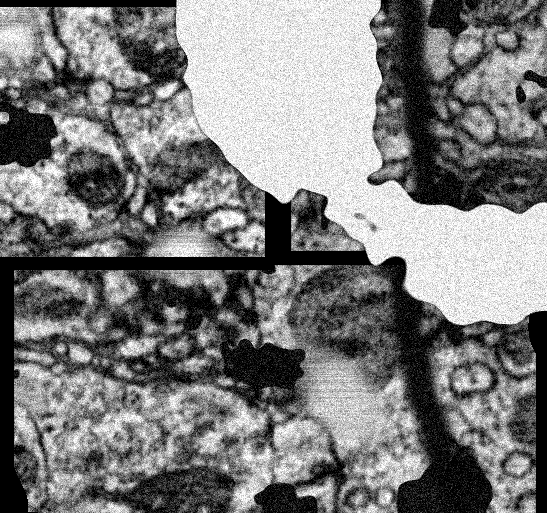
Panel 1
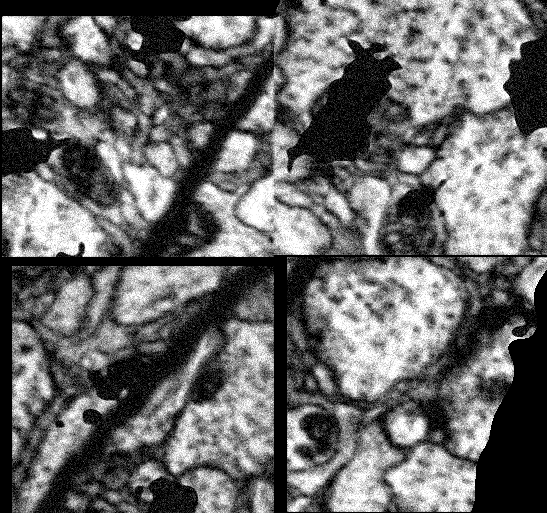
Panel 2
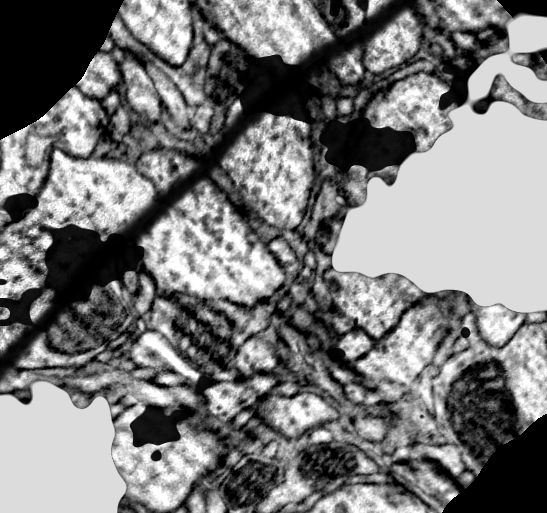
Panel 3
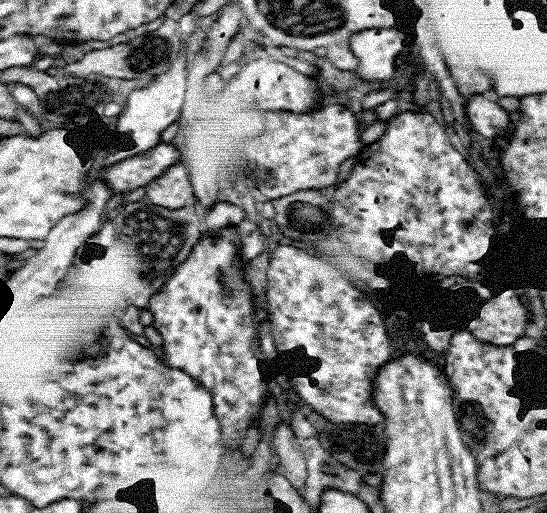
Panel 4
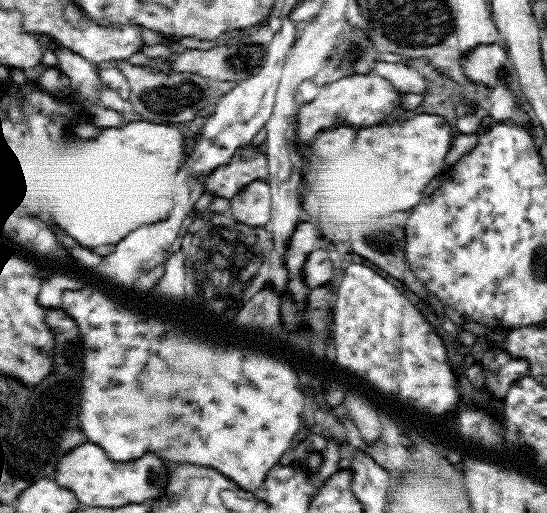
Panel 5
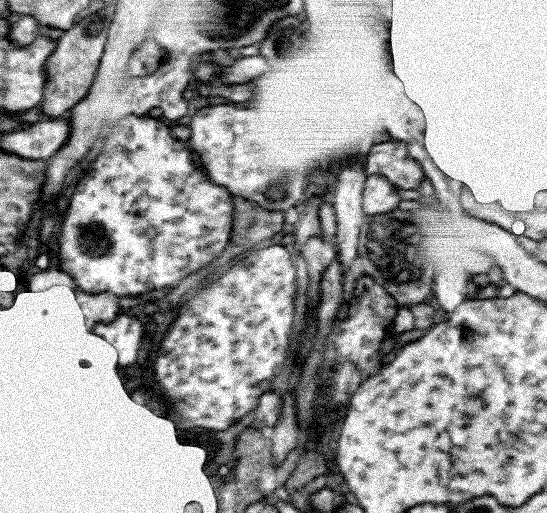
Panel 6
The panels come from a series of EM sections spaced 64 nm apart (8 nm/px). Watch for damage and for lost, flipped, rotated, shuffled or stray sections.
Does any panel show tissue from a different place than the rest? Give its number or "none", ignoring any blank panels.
1

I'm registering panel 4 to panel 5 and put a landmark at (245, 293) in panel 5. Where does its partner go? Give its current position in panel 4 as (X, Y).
(179, 266)

